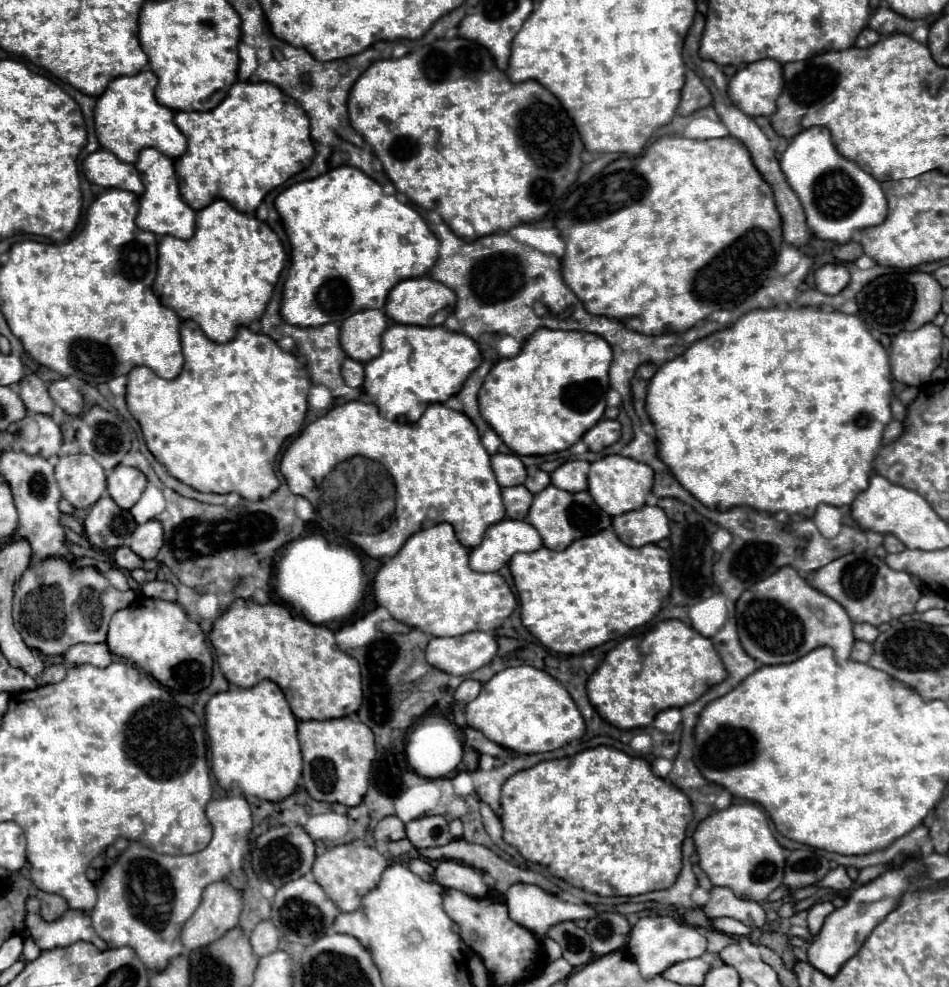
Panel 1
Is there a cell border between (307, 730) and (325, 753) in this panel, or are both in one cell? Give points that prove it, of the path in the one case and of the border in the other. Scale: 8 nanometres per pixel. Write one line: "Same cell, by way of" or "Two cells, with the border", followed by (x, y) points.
Same cell, by way of (309, 746)

